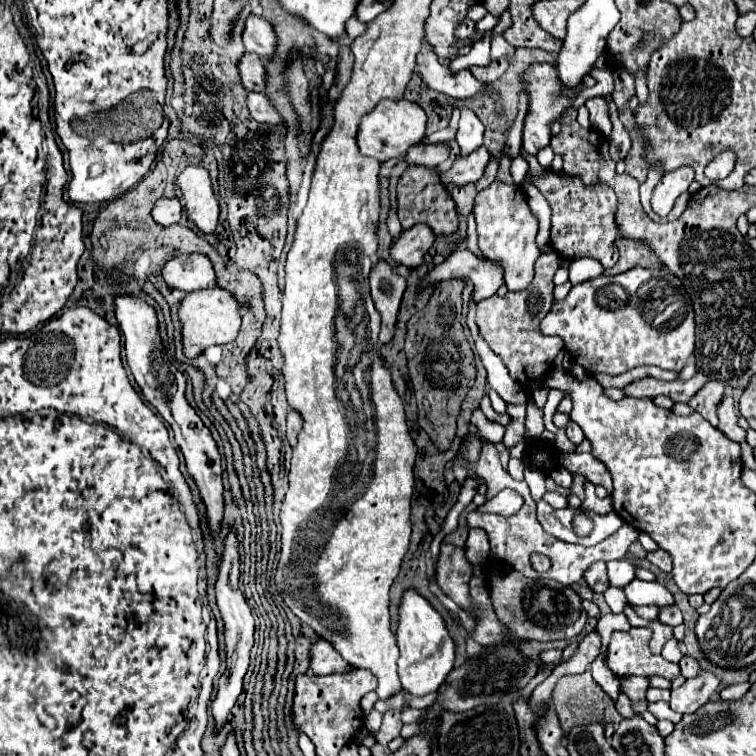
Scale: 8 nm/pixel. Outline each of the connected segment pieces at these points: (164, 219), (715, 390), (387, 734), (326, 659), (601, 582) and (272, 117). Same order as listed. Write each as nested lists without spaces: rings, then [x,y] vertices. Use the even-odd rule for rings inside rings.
[[[163,197],[163,199],[157,201],[157,205],[153,209],[153,219],[159,225],[165,225],[165,227],[173,225],[173,223],[179,223],[181,215],[183,215],[183,205],[177,197],[173,197],[173,199]]]
[[[709,381],[705,389],[701,389],[701,393],[693,397],[693,401],[689,401],[689,407],[695,409],[699,415],[703,415],[713,427],[717,427],[719,425],[717,407],[723,401],[723,395],[725,395],[725,385],[719,381]]]
[[[391,709],[385,711],[385,713],[383,713],[383,725],[381,725],[379,733],[377,733],[377,741],[379,741],[381,745],[387,745],[391,739],[399,737],[401,727],[403,727],[403,723],[401,723],[401,713],[391,711]]]
[[[317,639],[311,647],[311,671],[315,675],[329,675],[329,673],[349,673],[353,667],[335,651],[329,641]]]
[[[598,561],[589,567],[589,569],[583,574],[582,579],[587,583],[593,591],[607,591],[611,587],[609,579],[607,579],[606,563]]]
[[[249,93],[247,95],[247,105],[249,105],[249,111],[251,111],[253,119],[257,119],[259,123],[285,125],[285,119],[279,115],[277,107],[263,93]]]

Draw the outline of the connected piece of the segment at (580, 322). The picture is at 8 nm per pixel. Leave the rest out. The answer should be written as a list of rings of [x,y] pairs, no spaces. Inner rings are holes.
[[[635,267],[635,269],[629,269],[621,275],[601,275],[597,279],[591,279],[591,281],[585,281],[581,285],[575,285],[571,287],[571,291],[567,293],[567,297],[563,301],[557,301],[551,311],[545,315],[545,319],[541,321],[539,329],[541,333],[545,335],[559,335],[563,341],[565,341],[565,351],[571,353],[573,361],[579,363],[589,375],[597,375],[597,373],[607,373],[607,375],[619,375],[619,373],[625,373],[633,367],[639,367],[639,365],[657,365],[661,369],[667,369],[667,371],[675,371],[679,373],[687,359],[691,357],[693,349],[695,349],[695,321],[693,321],[695,313],[693,313],[693,305],[689,301],[689,295],[683,291],[683,285],[679,279],[673,277],[673,273],[669,273],[669,269],[643,269],[643,267]]]

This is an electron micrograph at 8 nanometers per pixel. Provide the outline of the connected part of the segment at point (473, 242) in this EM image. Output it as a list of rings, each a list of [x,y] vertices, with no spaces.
[[[471,213],[469,217],[467,217],[468,220],[468,229],[467,229],[467,239],[466,239],[466,245],[475,253],[475,255],[479,255],[481,259],[485,259],[483,257],[483,253],[481,253],[481,249],[479,249],[479,245],[477,245],[477,231],[476,231],[476,222],[474,218],[474,214]]]

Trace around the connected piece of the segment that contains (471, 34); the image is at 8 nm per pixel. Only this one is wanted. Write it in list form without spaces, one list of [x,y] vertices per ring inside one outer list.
[[[465,19],[459,27],[455,29],[455,36],[457,38],[470,38],[473,41],[480,40],[482,38],[481,34],[476,34],[475,32],[475,22],[470,19]]]

